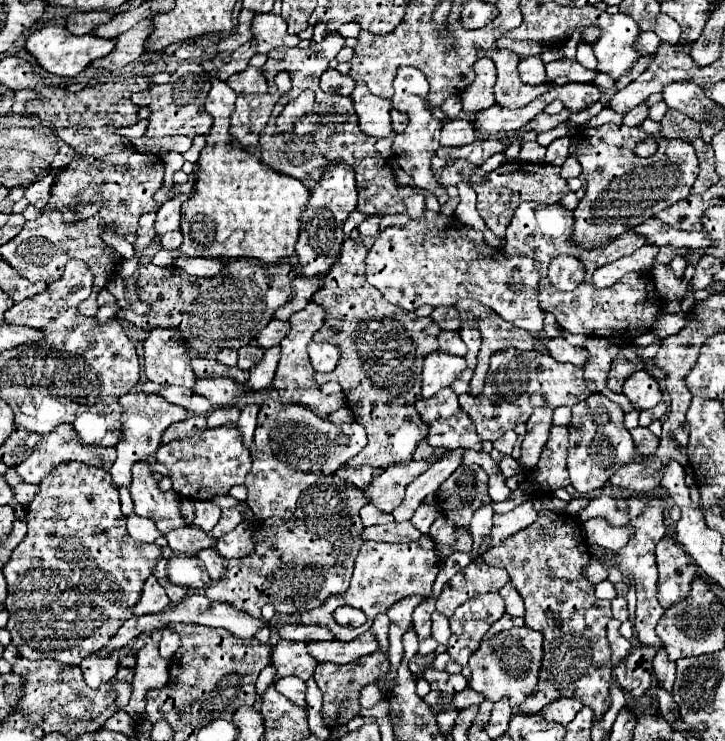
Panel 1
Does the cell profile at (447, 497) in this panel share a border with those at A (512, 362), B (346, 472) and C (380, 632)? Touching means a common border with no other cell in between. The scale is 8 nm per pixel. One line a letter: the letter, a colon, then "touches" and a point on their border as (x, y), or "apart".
A: apart
B: apart
C: apart

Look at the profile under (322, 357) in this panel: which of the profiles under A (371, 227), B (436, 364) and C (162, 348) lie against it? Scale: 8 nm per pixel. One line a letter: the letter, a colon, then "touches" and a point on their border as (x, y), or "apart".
A: apart
B: apart
C: apart

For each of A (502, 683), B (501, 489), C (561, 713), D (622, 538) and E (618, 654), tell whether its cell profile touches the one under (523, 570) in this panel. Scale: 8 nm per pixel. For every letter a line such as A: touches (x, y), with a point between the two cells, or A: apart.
A: touches (541, 663)
B: apart
C: touches (560, 698)
D: touches (584, 534)
E: touches (609, 643)

